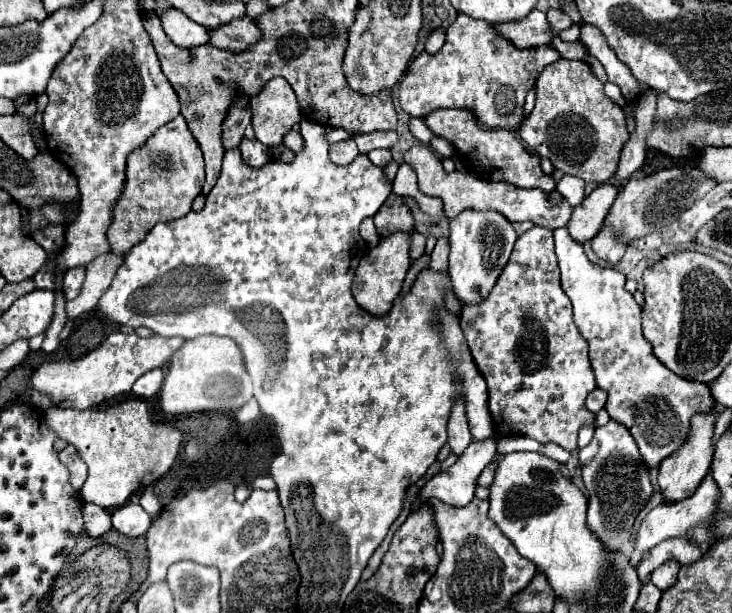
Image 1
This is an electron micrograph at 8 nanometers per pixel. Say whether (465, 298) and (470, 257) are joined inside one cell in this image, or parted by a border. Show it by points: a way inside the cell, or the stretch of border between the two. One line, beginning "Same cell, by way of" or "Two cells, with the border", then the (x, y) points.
Same cell, by way of (469, 278)

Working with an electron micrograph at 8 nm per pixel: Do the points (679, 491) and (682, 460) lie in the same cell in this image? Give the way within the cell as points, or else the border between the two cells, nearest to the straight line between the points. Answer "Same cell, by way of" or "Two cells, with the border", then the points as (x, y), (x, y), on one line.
Same cell, by way of (681, 484)

